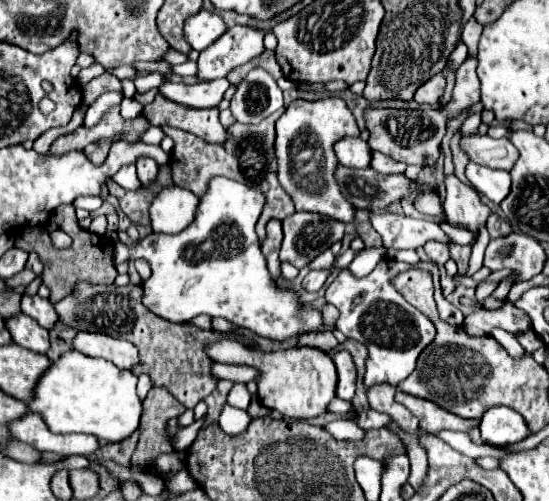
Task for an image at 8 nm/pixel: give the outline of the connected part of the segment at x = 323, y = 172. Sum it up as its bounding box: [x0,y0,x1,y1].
[274,96,360,224]

